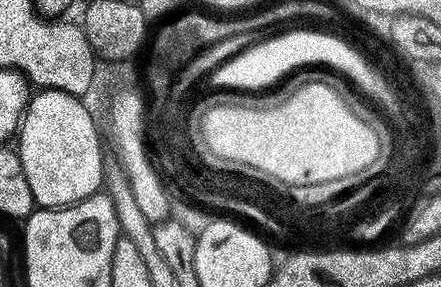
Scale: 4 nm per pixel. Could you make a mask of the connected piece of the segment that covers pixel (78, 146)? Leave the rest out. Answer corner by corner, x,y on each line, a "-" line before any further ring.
45,90
33,93
28,99
28,108
20,119
18,149
22,160
22,172
26,172
26,184
30,184
32,201
40,208
72,206
86,200
105,185
104,146
100,143
100,130
92,114
83,106
81,99
61,90

